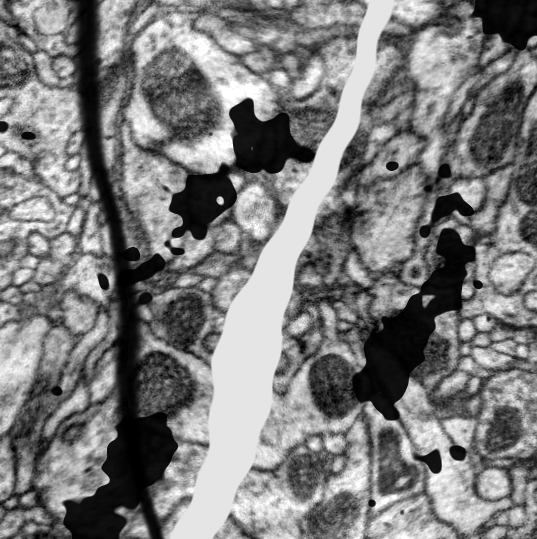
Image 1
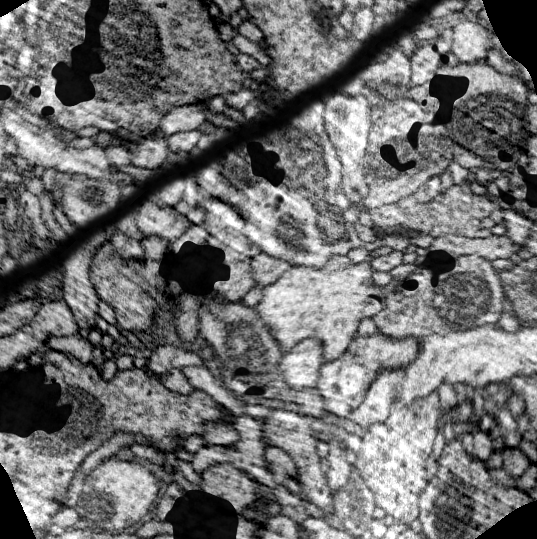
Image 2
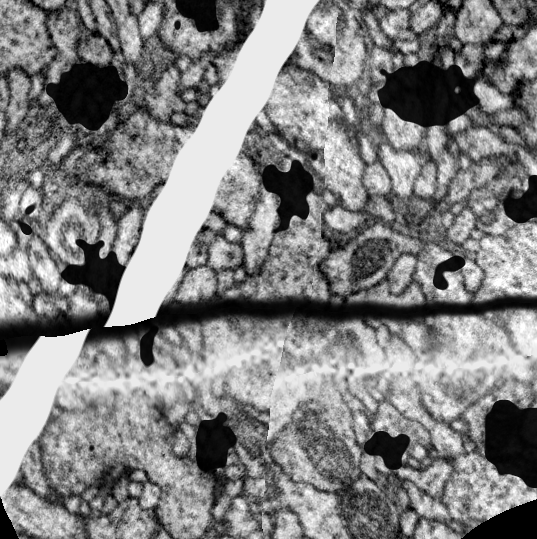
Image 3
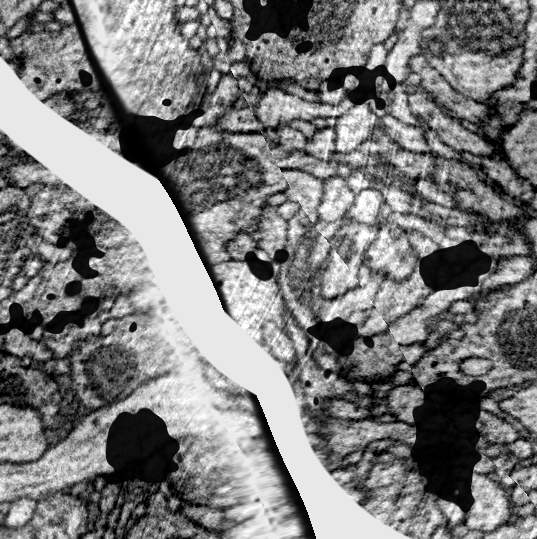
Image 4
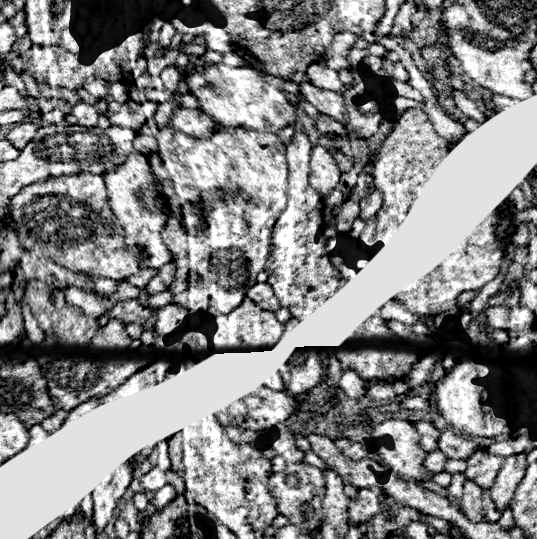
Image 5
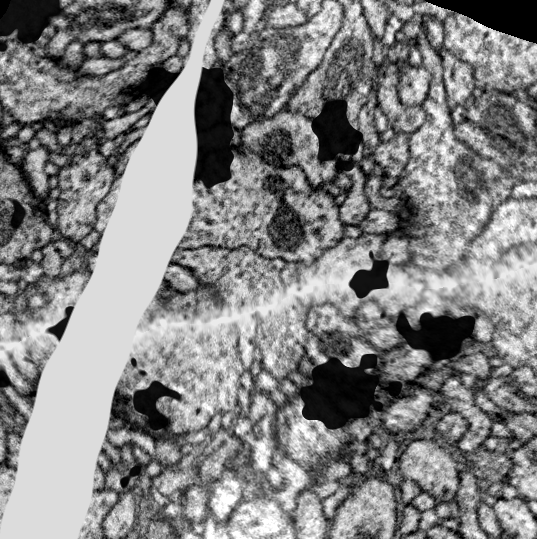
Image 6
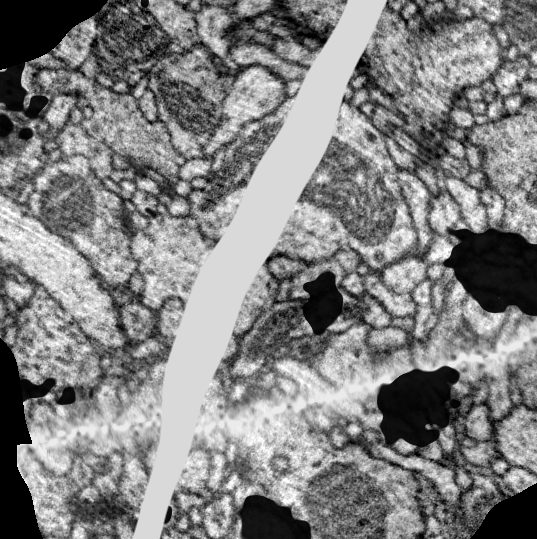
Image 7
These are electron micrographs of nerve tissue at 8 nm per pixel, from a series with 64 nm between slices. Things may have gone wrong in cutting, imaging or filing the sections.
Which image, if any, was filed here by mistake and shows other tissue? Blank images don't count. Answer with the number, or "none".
1

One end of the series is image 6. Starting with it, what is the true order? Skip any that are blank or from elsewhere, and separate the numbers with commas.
6, 5, 3, 2, 7, 4

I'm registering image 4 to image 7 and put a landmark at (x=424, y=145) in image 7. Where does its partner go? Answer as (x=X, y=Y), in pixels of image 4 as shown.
(x=195, y=80)

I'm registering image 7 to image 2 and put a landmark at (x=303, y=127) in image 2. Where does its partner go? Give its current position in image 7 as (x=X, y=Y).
(x=336, y=144)

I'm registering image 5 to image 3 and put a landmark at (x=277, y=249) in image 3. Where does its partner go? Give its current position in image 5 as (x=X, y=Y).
(x=321, y=266)

